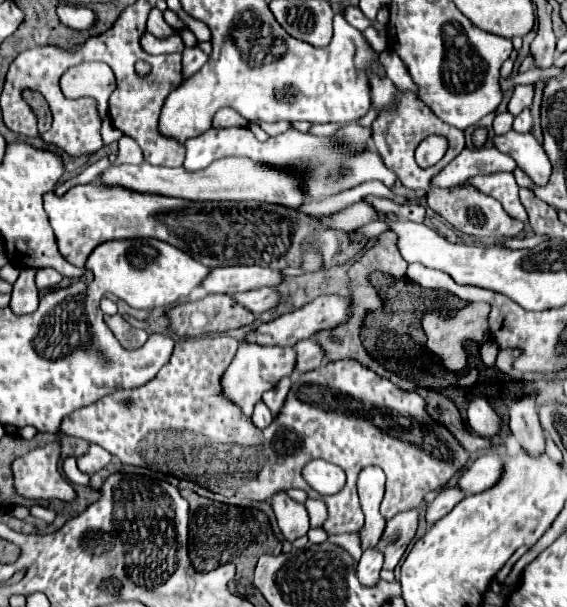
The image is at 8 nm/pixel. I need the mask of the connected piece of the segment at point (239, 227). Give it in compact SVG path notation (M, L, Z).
M106 184L74 186L62 198L54 192L46 192L44 208L56 234L60 254L78 268L84 268L86 258L98 244L124 238L156 238L168 242L208 268L256 264L274 270L300 266L302 242L306 238L320 238L318 250L322 250L322 270L346 264L362 252L368 242L368 238L362 238L354 244L352 232L318 232L322 216L310 216L300 210L290 210L288 206L258 202L190 202L184 198L142 194Z

